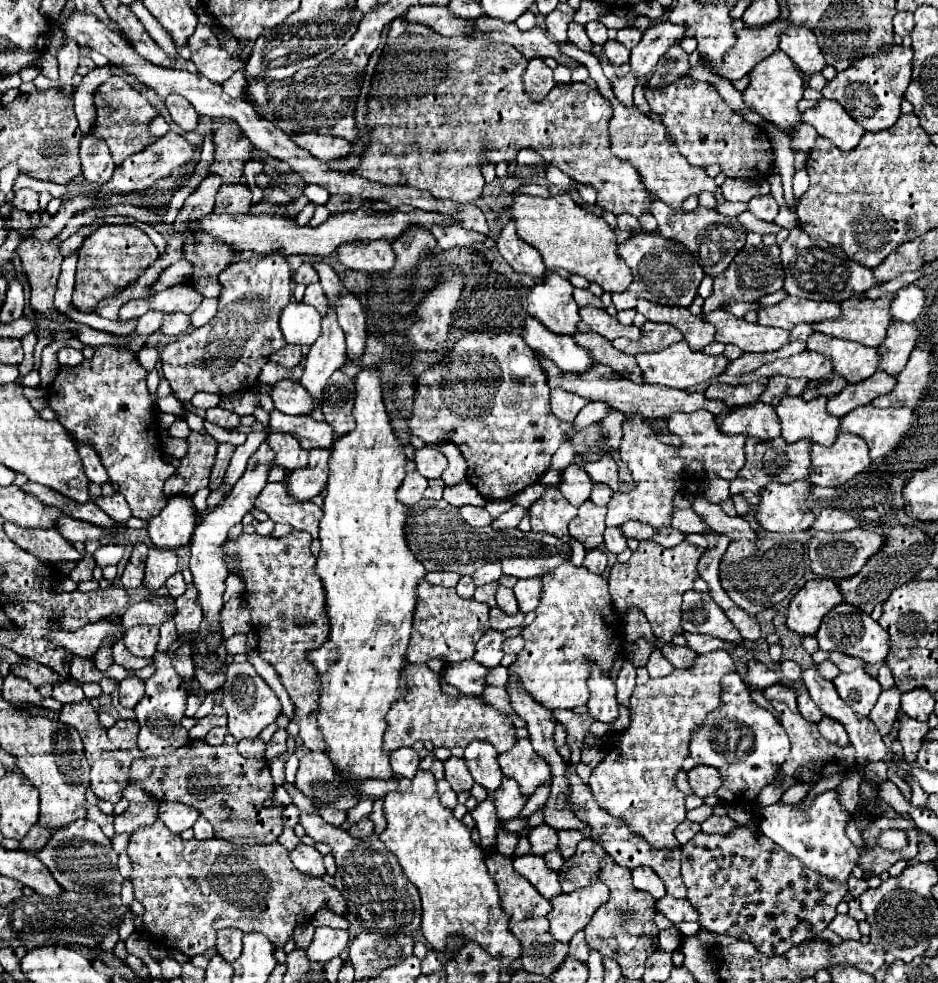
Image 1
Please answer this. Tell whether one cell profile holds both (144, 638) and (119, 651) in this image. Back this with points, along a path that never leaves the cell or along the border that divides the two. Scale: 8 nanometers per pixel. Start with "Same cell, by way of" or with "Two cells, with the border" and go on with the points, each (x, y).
Two cells, with the border (123, 638), (124, 645), (130, 650), (130, 653), (133, 653), (136, 657), (152, 659)

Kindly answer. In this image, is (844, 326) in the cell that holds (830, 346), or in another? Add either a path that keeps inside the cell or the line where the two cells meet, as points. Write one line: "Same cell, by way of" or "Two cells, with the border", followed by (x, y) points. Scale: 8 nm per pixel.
Two cells, with the border (815, 332), (822, 332), (826, 335), (837, 337), (838, 339), (857, 341), (858, 343), (862, 343), (862, 345), (878, 348)

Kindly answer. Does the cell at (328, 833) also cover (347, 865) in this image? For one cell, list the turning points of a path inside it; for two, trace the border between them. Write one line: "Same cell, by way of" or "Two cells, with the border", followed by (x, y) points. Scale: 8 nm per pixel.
Same cell, by way of (340, 849)

